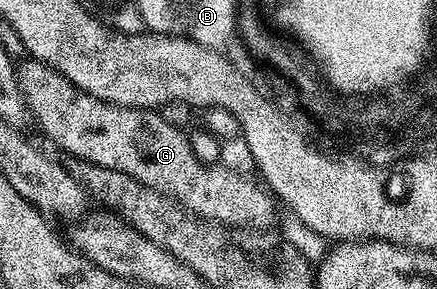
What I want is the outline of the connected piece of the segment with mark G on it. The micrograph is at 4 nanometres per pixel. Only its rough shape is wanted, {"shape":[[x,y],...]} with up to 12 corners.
{"shape":[[39,59],[27,112],[67,156],[224,227],[273,228],[261,182],[200,162],[157,110],[92,97]]}

